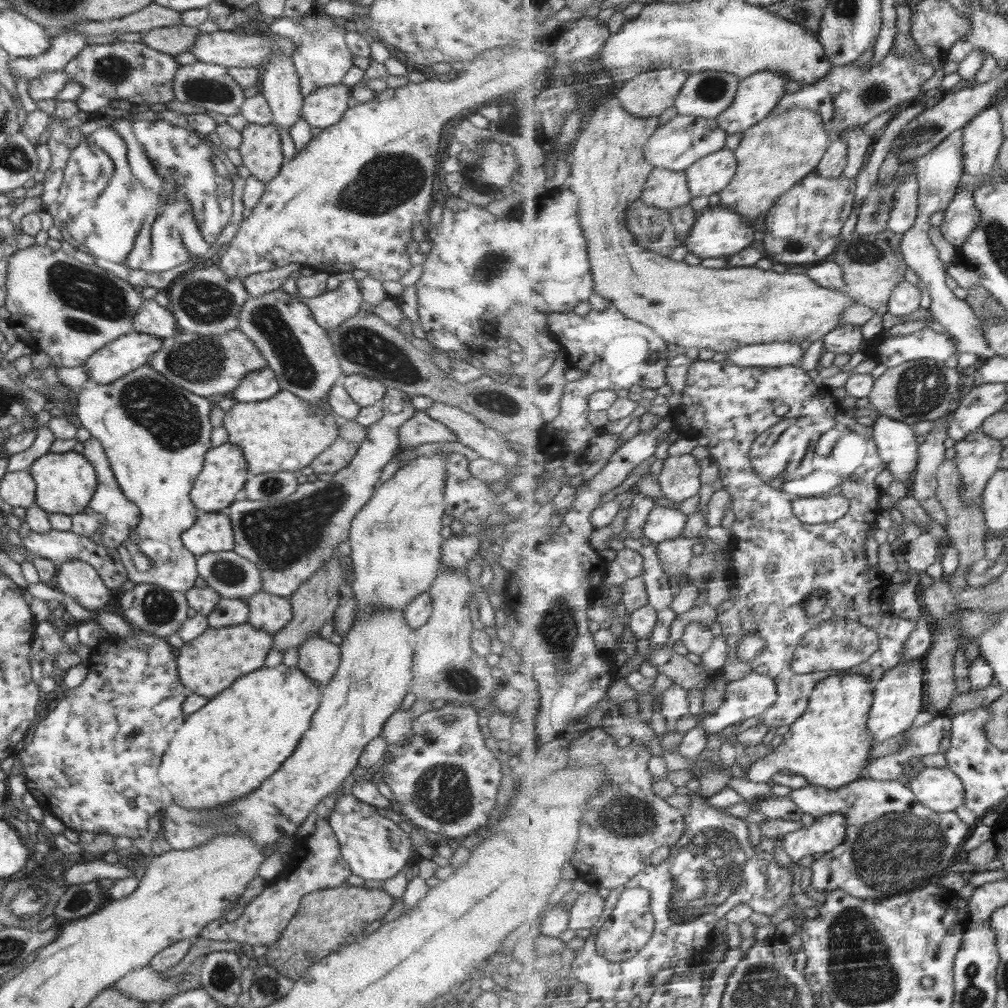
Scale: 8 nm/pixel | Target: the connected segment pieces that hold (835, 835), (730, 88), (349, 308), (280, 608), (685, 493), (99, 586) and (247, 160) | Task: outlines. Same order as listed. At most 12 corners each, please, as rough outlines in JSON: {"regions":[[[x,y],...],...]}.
{"regions":[[[819,815],[814,825],[782,838],[789,856],[837,849],[848,838],[850,819]],[[726,70],[693,73],[679,114],[718,118],[743,79]],[[357,281],[305,297],[328,333],[354,316],[362,300]],[[249,597],[253,627],[276,634],[292,618],[286,597]],[[670,457],[658,476],[664,496],[678,503],[704,486],[701,460]],[[87,562],[57,567],[56,584],[88,610],[110,600],[110,589]],[[276,124],[241,130],[243,165],[267,183],[281,169]]]}

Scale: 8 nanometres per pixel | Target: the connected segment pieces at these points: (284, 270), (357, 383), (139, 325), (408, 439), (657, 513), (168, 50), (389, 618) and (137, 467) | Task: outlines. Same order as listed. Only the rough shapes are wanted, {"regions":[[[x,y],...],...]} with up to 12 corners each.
{"regions":[[[294,262],[274,270],[249,274],[241,280],[249,296],[280,289],[295,270]],[[363,374],[339,383],[361,408],[374,406],[387,390]],[[143,300],[133,330],[164,341],[179,332],[170,307]],[[417,411],[398,430],[399,445],[459,438],[440,422]],[[658,505],[644,533],[658,545],[683,537],[689,516]],[[179,24],[142,31],[142,43],[176,56],[194,48],[200,30]],[[403,612],[356,615],[296,750],[212,810],[172,804],[190,850],[299,836],[411,692]],[[148,364],[89,381],[71,411],[154,540],[135,584],[195,586],[182,532],[211,450],[212,399]]]}

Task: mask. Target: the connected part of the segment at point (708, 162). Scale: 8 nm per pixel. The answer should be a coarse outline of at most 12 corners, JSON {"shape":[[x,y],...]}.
{"shape":[[736,150],[688,170],[694,199],[721,194],[738,174]]}

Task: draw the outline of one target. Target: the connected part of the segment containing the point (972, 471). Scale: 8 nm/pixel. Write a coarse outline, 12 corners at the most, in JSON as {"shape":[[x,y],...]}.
{"shape":[[982,430],[955,446],[963,497],[982,505],[1002,442]]}

